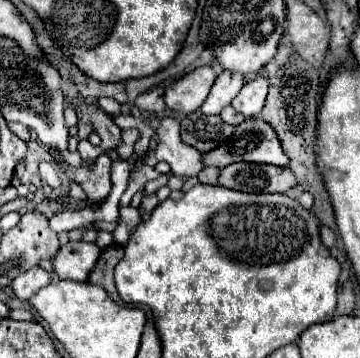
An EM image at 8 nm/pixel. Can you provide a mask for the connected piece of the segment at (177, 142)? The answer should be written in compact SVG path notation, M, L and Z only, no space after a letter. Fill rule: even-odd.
M162 118L154 138L158 142L156 158L166 160L176 176L196 176L202 170L202 154L182 142L180 124L176 118Z

